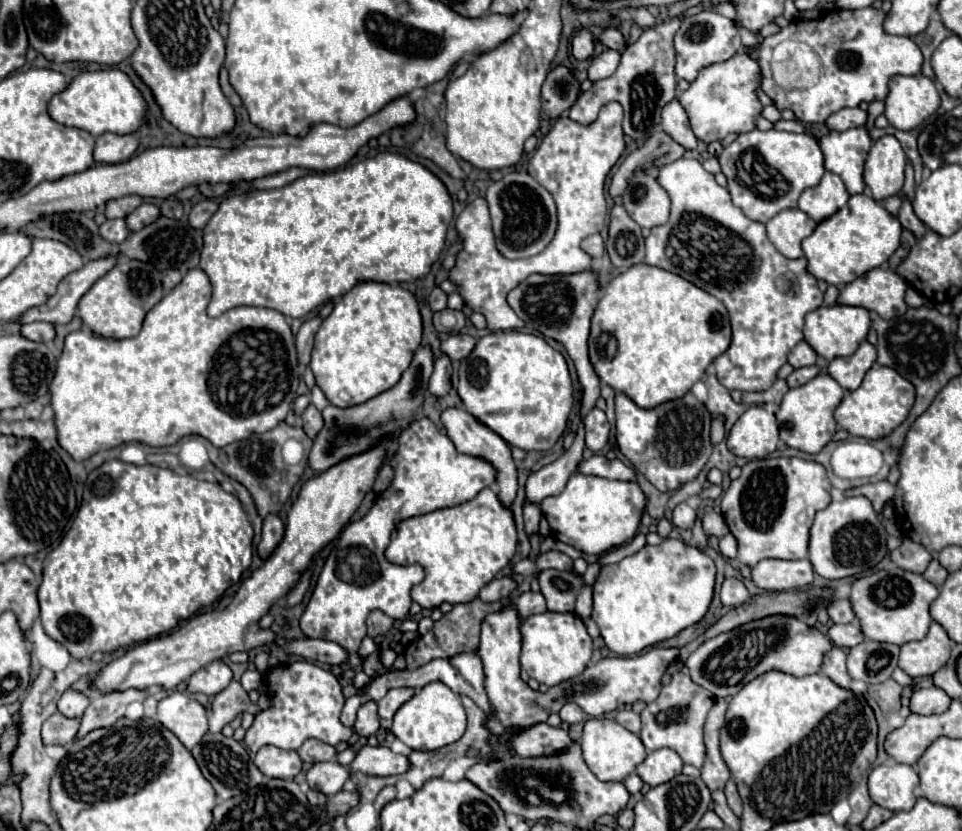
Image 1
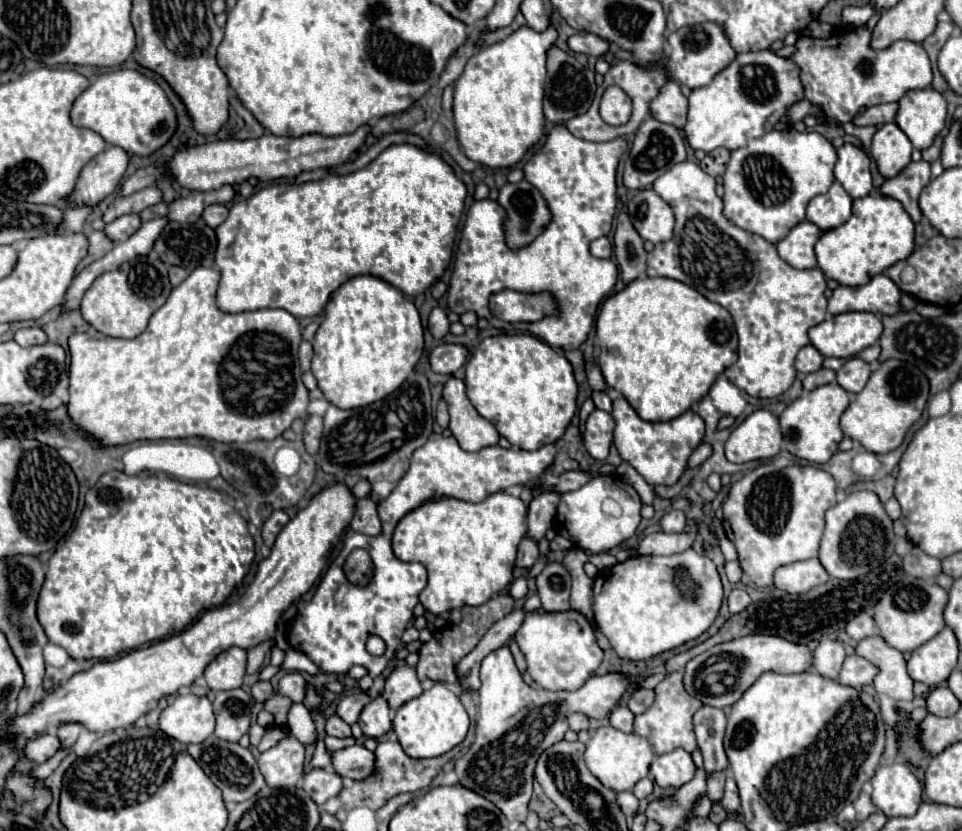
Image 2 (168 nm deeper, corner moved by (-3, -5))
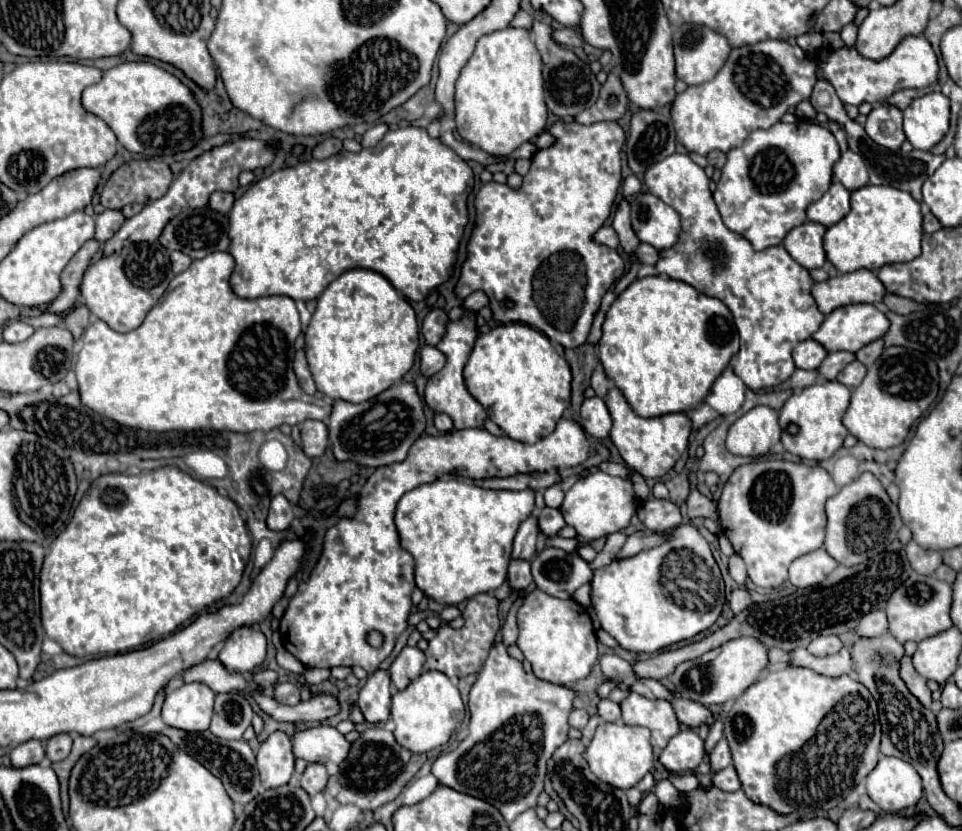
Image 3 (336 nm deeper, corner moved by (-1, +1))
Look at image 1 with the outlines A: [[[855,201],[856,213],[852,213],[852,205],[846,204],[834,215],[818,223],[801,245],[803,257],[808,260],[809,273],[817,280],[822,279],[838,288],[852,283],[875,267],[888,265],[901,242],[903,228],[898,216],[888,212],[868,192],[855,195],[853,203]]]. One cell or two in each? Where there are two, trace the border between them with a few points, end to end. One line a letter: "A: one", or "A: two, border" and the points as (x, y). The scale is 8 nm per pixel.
A: one

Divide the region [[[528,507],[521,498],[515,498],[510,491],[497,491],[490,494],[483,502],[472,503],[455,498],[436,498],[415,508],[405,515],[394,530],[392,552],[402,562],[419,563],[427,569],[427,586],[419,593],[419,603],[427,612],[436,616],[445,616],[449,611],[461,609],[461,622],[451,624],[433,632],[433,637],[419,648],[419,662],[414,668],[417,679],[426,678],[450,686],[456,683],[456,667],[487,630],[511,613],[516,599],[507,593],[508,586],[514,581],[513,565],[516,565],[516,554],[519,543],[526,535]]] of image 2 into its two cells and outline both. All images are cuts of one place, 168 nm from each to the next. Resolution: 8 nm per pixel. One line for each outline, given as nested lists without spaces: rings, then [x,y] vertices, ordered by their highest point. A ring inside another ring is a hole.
[[[497,491],[495,494],[490,494],[483,502],[472,503],[465,502],[465,500],[457,500],[455,498],[436,498],[415,508],[413,512],[405,515],[394,530],[392,536],[392,552],[395,557],[402,560],[402,562],[419,563],[427,569],[428,582],[427,586],[419,593],[419,603],[427,612],[436,616],[445,616],[449,611],[455,609],[462,609],[465,606],[481,606],[487,600],[491,599],[493,595],[507,591],[508,586],[514,581],[513,565],[516,565],[516,554],[518,552],[519,543],[526,535],[527,529],[528,507],[522,502],[521,498],[515,498],[510,491]]]
[[[502,591],[502,593],[493,595],[491,599],[487,600],[485,604],[481,604],[481,606],[465,606],[462,608],[461,614],[463,617],[459,624],[449,623],[449,626],[433,632],[431,640],[423,643],[421,648],[419,648],[419,662],[414,668],[417,673],[417,679],[424,681],[429,678],[435,682],[455,686],[456,667],[459,660],[477,646],[478,642],[495,622],[502,620],[514,610],[513,604],[515,604],[515,601],[516,599],[511,597],[507,591]]]

